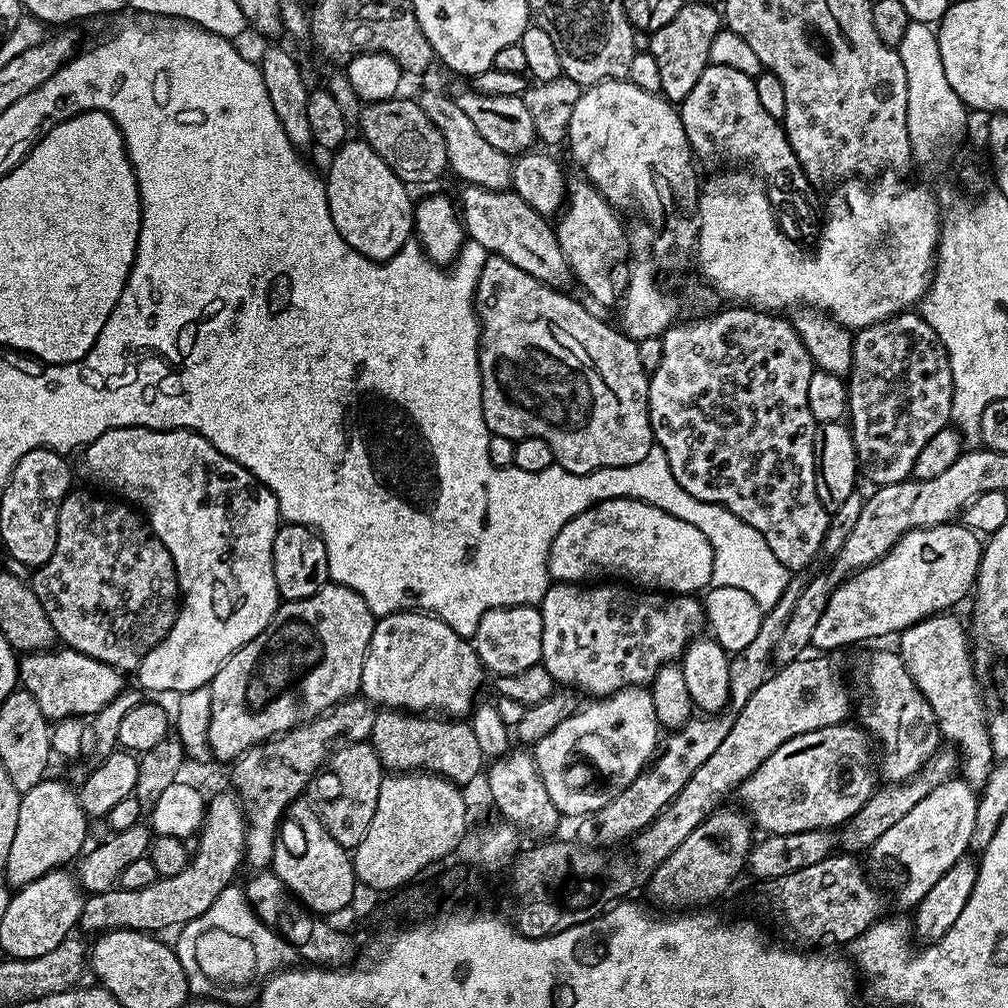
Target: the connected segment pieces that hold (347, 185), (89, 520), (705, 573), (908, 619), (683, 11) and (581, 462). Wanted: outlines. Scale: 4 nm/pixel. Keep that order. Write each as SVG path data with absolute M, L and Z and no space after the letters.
M363 138L345 140L331 156L324 189L330 218L334 218L338 234L366 258L379 261L394 258L394 254L414 236L414 200L408 197L409 185L400 181L398 174L374 154Z
M79 490L69 492L58 510L58 538L54 546L52 560L33 571L30 583L34 594L38 594L38 602L42 602L42 610L46 610L46 618L50 618L50 626L54 626L61 645L78 650L106 666L115 668L121 674L132 674L140 667L142 658L147 652L154 650L154 646L158 646L158 642L162 642L162 638L166 638L166 634L170 634L176 621L178 601L181 599L180 584L176 580L176 571L174 570L174 562L170 558L170 550L166 550L166 546L162 546L160 539L152 533L145 517L139 511L129 507L127 503L112 500L99 500L98 497L91 496L88 492L79 492Z
M626 496L617 500L604 500L601 504L595 504L593 508L587 508L570 522L566 522L566 526L562 526L562 530L558 530L548 555L548 574L553 581L562 584L579 584L581 582L596 582L601 578L619 578L621 581L631 582L636 586L647 586L652 590L659 589L665 594L700 594L704 587L709 587L712 584L713 566L712 547L710 542L706 542L706 534L702 534L702 530L698 530L698 526L690 526L690 522L682 522L682 518L674 518L674 514L666 514L666 510L658 510L658 506L650 506L641 500L630 500Z
M960 522L919 528L903 536L896 547L891 548L882 559L870 568L862 568L853 573L836 588L822 612L814 630L812 645L822 652L831 652L856 642L882 638L888 634L899 634L911 624L918 623L926 616L952 610L964 595L973 591L976 575L980 569L980 559L984 553L981 537Z
M685 2L678 10L678 14L674 14L674 18L670 18L666 26L662 26L662 30L651 33L649 52L654 54L658 65L662 78L660 92L665 100L679 106L686 98L686 94L694 90L694 82L698 82L702 70L709 66L710 45L721 30L722 12L719 7L711 8L708 4Z
M489 255L482 266L482 274L478 278L476 287L476 316L480 320L480 381L482 382L482 414L491 435L504 435L506 438L518 441L522 438L542 438L546 446L554 454L556 464L567 472L574 474L590 474L594 470L603 468L621 468L634 466L650 454L654 446L650 414L648 413L648 378L649 373L644 372L644 360L640 357L641 345L637 341L625 336L619 327L599 320L592 312L587 312L576 300L563 296L563 291L535 280L526 270L518 270L514 262L501 256Z

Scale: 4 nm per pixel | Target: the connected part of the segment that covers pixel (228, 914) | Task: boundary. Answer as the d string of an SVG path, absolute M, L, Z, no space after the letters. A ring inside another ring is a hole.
M233 886L222 890L218 898L214 898L214 906L206 910L198 918L194 918L179 929L177 940L174 940L176 957L182 962L182 970L188 979L188 991L193 997L206 1000L218 1000L221 1005L248 1004L255 1005L261 988L269 976L276 975L281 970L288 970L297 963L298 957L293 948L281 938L275 928L263 924L256 917L256 912L250 905L243 887Z

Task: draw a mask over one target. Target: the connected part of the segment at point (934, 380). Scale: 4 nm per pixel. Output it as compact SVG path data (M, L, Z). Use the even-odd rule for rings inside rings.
M912 310L859 329L852 341L852 369L848 371L846 385L846 416L856 447L856 463L863 479L865 476L872 486L909 479L922 446L926 446L938 430L949 427L952 419L952 359L946 354L946 346L942 346L938 334L934 334L923 316Z

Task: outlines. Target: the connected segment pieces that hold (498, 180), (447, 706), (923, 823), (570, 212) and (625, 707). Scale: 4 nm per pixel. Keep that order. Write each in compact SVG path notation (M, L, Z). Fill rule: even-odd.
M424 92L418 96L418 102L426 118L430 118L434 126L438 126L438 134L442 134L442 142L446 142L449 169L453 173L456 171L458 179L464 180L460 182L495 192L511 189L513 157L497 150L495 146L490 146L490 142L486 142L486 138L478 134L474 122L470 122L469 116L457 106L451 95L448 97L444 92Z
M405 610L377 619L362 666L360 692L384 710L460 718L471 713L483 676L486 669L465 637L450 630L437 616Z
M953 778L942 782L938 790L932 790L906 813L906 818L894 822L878 842L874 842L867 853L866 860L871 871L881 876L888 883L890 891L904 910L915 909L917 904L926 898L930 886L961 860L968 852L970 834L974 829L978 792L965 780Z
M569 179L566 184L566 203L554 224L558 246L562 246L562 254L566 258L569 270L572 271L575 283L580 283L588 291L588 296L594 303L601 304L604 308L615 309L618 297L622 290L628 287L628 280L632 277L630 236L627 231L624 233L624 228L616 217L619 216L617 209L609 204L608 199L588 179L579 179Z
M647 687L624 688L613 696L596 698L588 703L592 704L585 708L583 705L573 716L566 718L566 722L554 726L554 730L534 746L536 769L540 771L542 782L546 782L546 794L550 794L550 802L554 802L564 818L590 815L618 798L618 794L622 794L622 790L626 790L626 786L630 786L630 782L634 782L634 778L648 767L662 732L654 714L651 691Z

